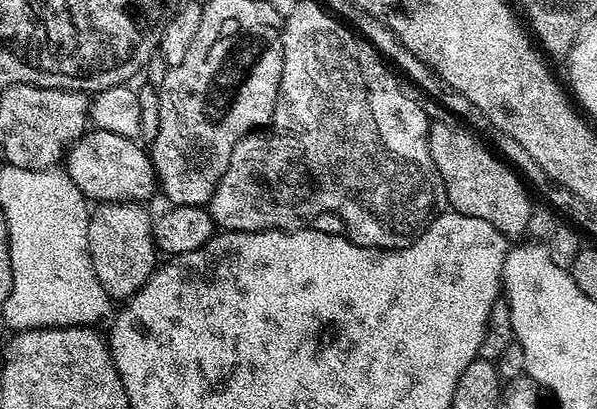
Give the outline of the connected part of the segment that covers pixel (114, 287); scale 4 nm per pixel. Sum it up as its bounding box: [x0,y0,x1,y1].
[87,203,157,303]

